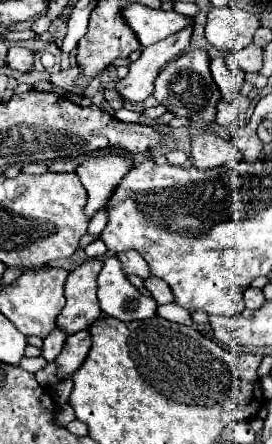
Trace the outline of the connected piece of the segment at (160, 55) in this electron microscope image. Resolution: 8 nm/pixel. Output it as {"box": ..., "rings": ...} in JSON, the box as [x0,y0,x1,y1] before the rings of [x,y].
{"box":[117,27,191,103],"rings":[[[191,27],[175,33],[159,43],[153,43],[141,51],[141,57],[129,65],[127,77],[119,79],[117,93],[121,99],[131,103],[143,103],[153,93],[153,77],[157,77],[159,69],[165,67],[167,61],[179,57],[187,51],[191,39]]]}

